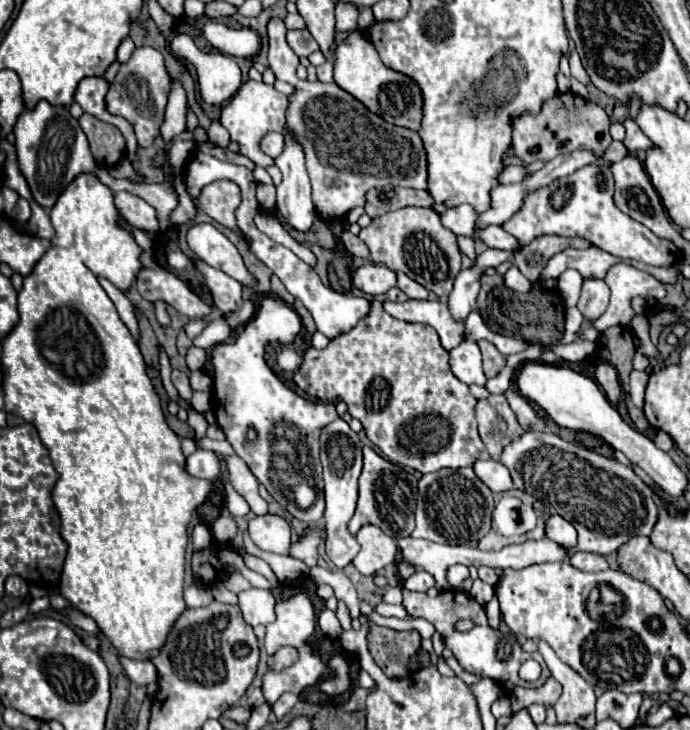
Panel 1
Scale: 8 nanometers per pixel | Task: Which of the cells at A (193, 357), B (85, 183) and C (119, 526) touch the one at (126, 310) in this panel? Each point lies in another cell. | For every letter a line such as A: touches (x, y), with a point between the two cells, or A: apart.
A: apart
B: touches (111, 283)
C: touches (116, 309)

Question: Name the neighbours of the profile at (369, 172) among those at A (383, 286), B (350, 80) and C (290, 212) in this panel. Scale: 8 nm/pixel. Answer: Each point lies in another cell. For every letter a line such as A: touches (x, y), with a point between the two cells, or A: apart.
A: apart
B: touches (371, 111)
C: touches (306, 169)

